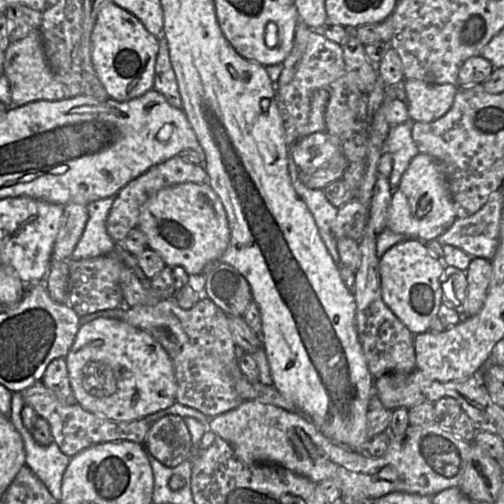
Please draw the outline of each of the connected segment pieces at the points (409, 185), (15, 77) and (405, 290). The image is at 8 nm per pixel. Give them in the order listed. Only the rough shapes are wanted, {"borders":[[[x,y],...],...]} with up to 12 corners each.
{"borders":[[[418,153],[387,228],[426,241],[455,221],[440,164]],[[39,29],[10,42],[4,75],[13,106],[67,97]],[[415,239],[380,258],[382,299],[414,335],[442,303],[445,266]]]}

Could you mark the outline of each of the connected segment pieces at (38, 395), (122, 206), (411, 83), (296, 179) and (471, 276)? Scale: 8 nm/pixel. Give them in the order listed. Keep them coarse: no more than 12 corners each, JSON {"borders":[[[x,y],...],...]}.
{"borders":[[[41,381],[25,404],[70,458],[91,446],[144,444],[146,419],[116,422],[65,405]],[[176,155],[130,181],[106,221],[115,242],[138,227],[159,190],[209,183],[202,166]],[[405,79],[409,118],[432,122],[445,115],[453,84]],[[288,162],[295,191],[312,213],[321,238],[338,268],[342,261],[332,224],[339,208],[323,189],[309,188],[300,169]],[[471,257],[462,317],[482,308],[490,284],[491,260]]]}

